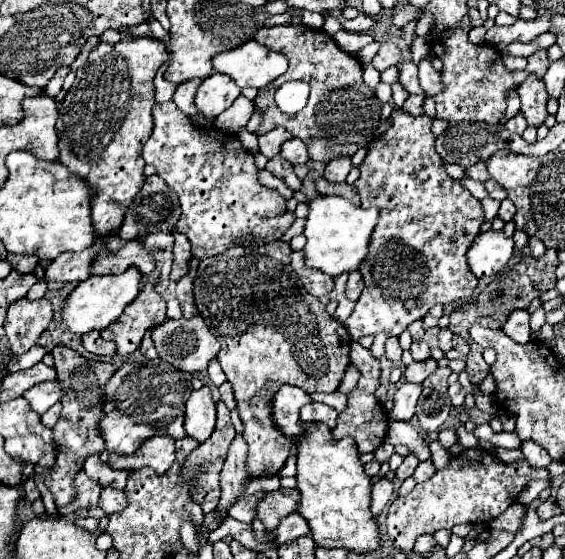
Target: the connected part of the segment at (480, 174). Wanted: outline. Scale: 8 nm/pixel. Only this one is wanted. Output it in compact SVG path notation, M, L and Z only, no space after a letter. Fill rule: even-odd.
M479 161L477 165L467 167L467 169L465 169L465 177L471 177L471 179L475 179L475 181L485 183L485 181L489 179L489 173L487 173L487 169L485 169L485 163Z

